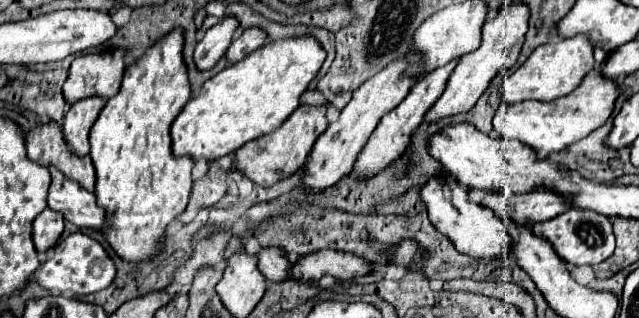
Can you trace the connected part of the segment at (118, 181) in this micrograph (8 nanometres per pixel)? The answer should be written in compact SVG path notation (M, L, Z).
M173 30L135 66L129 66L121 90L107 100L89 134L89 156L97 174L95 198L105 210L105 224L99 232L125 262L153 260L163 250L165 228L189 202L193 160L175 158L169 142L171 122L191 98L181 50L183 32Z

